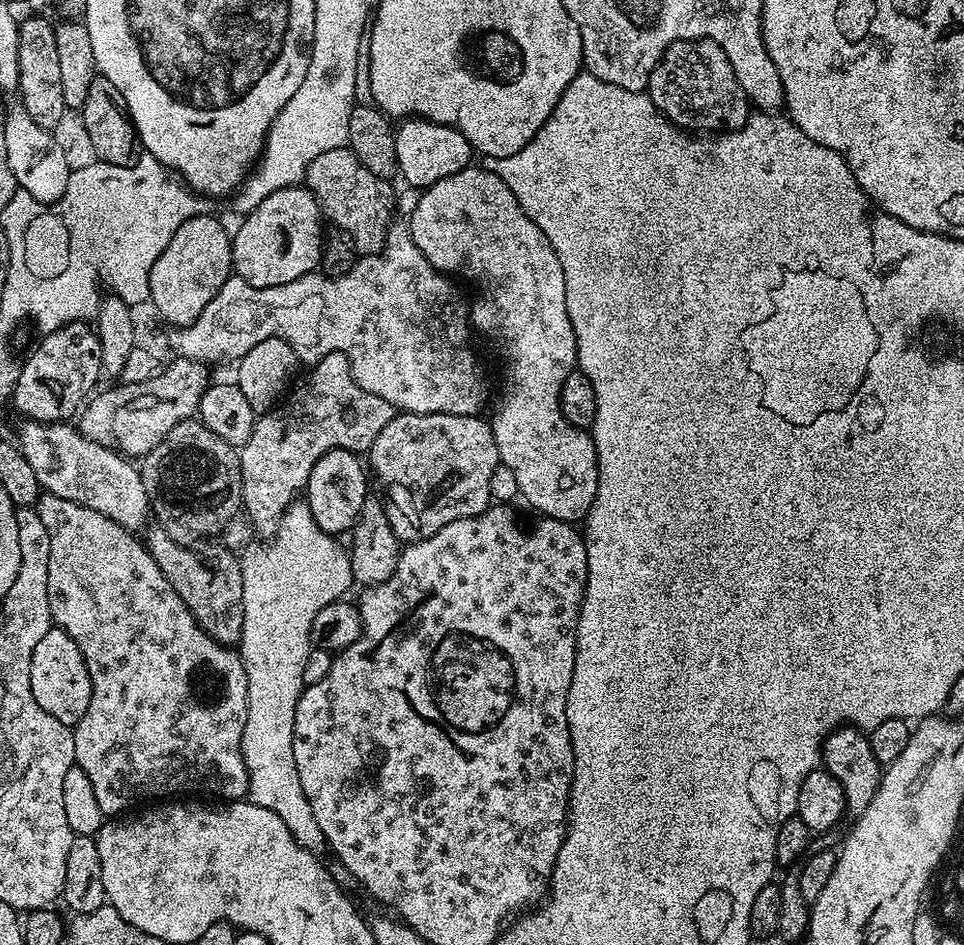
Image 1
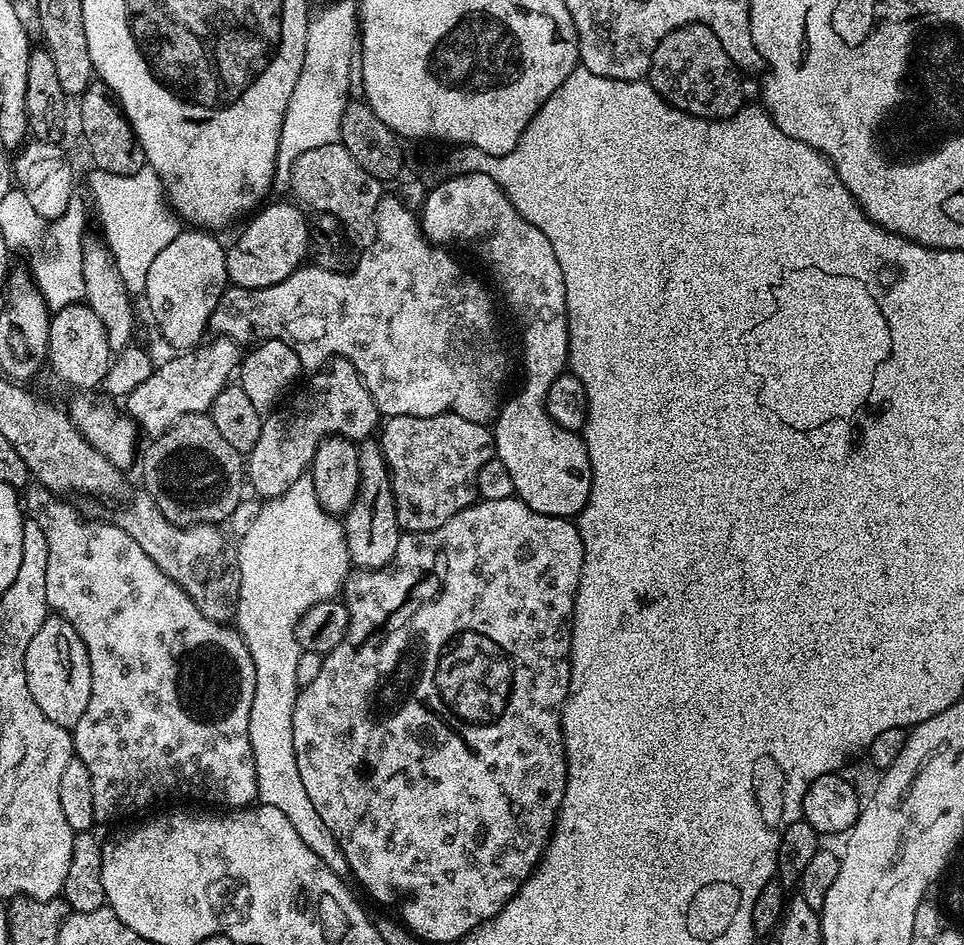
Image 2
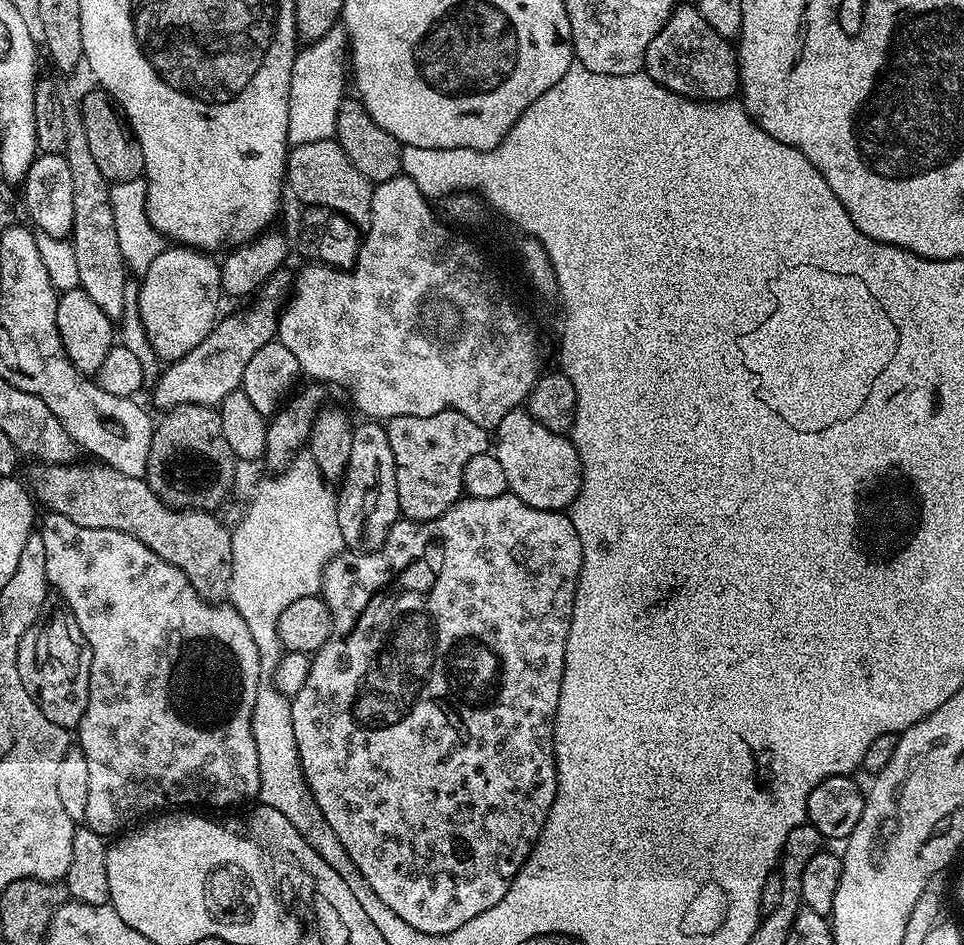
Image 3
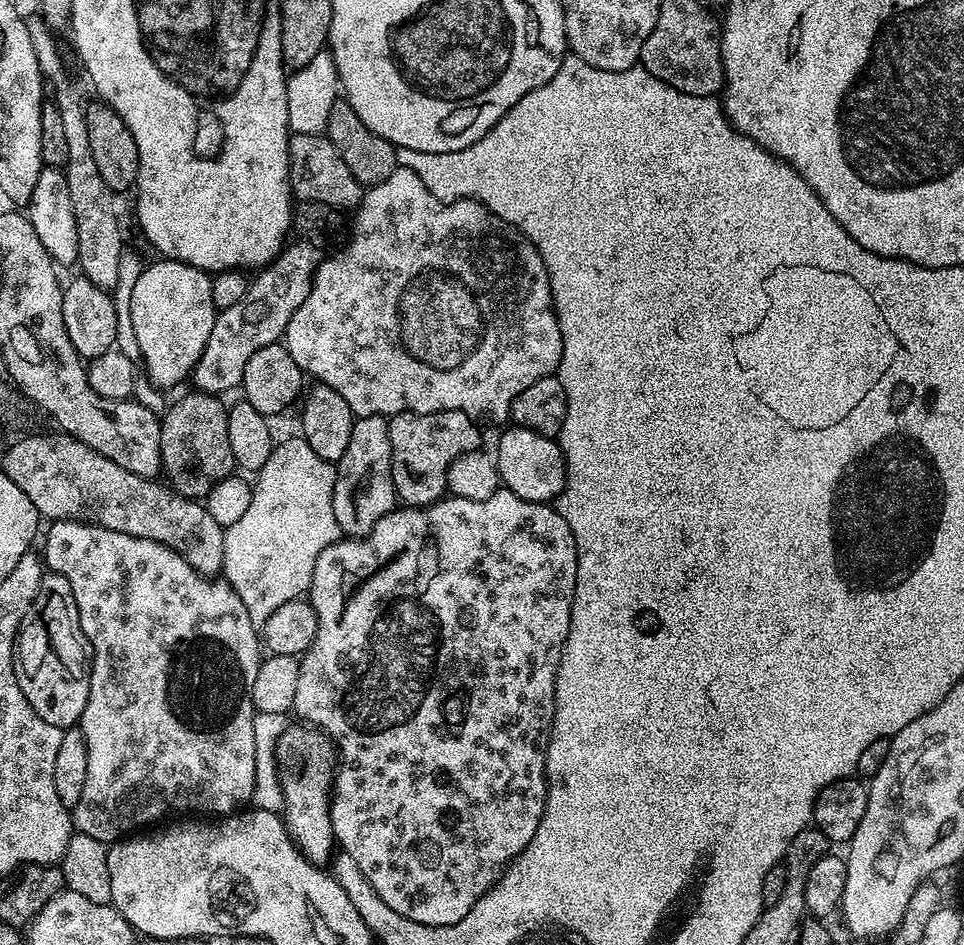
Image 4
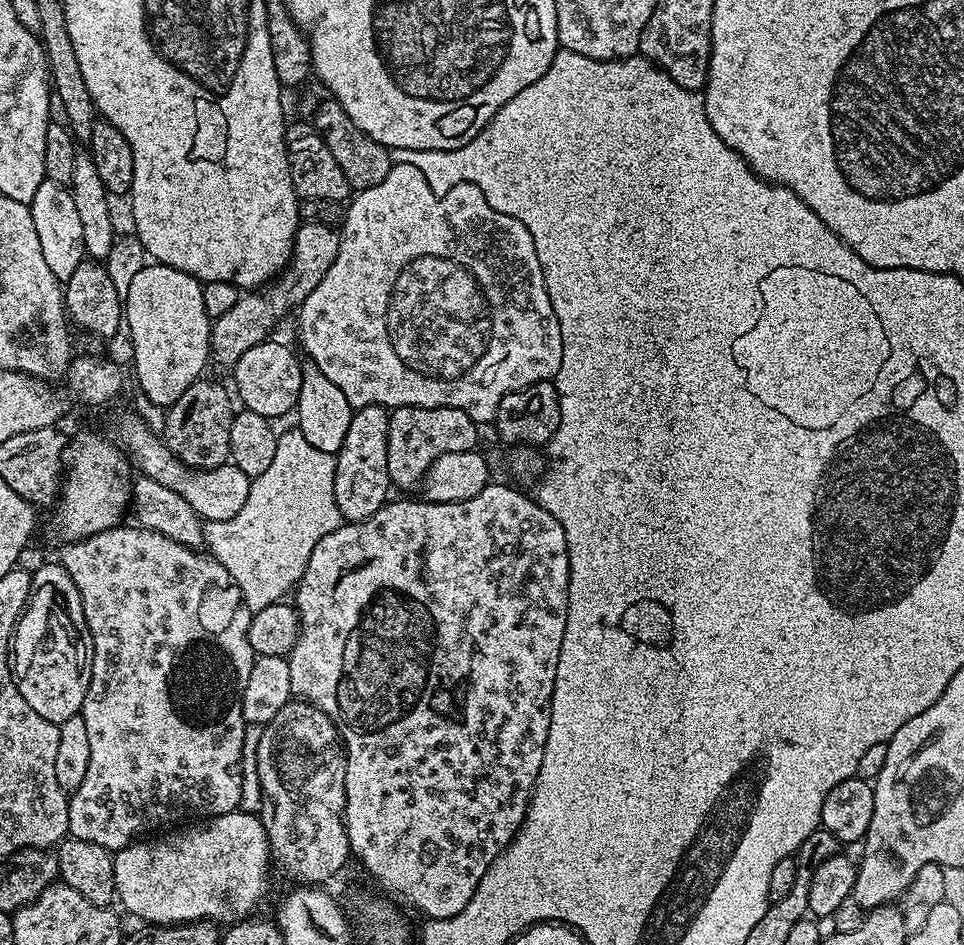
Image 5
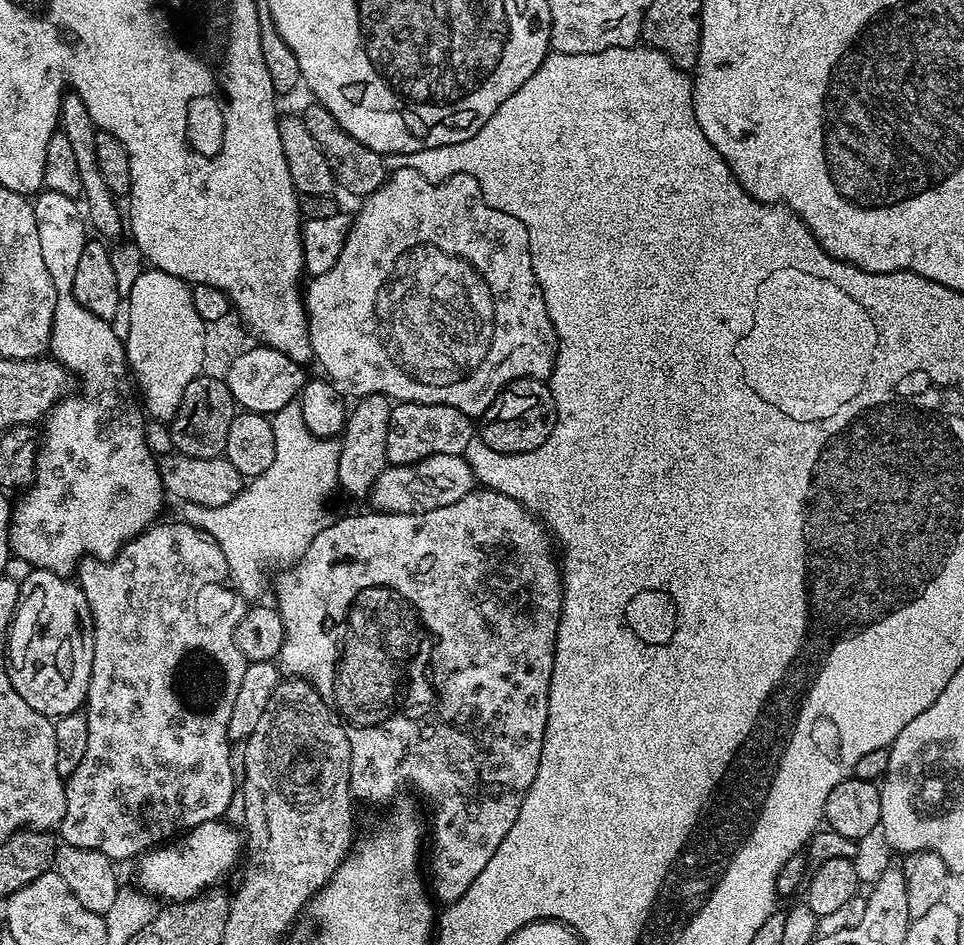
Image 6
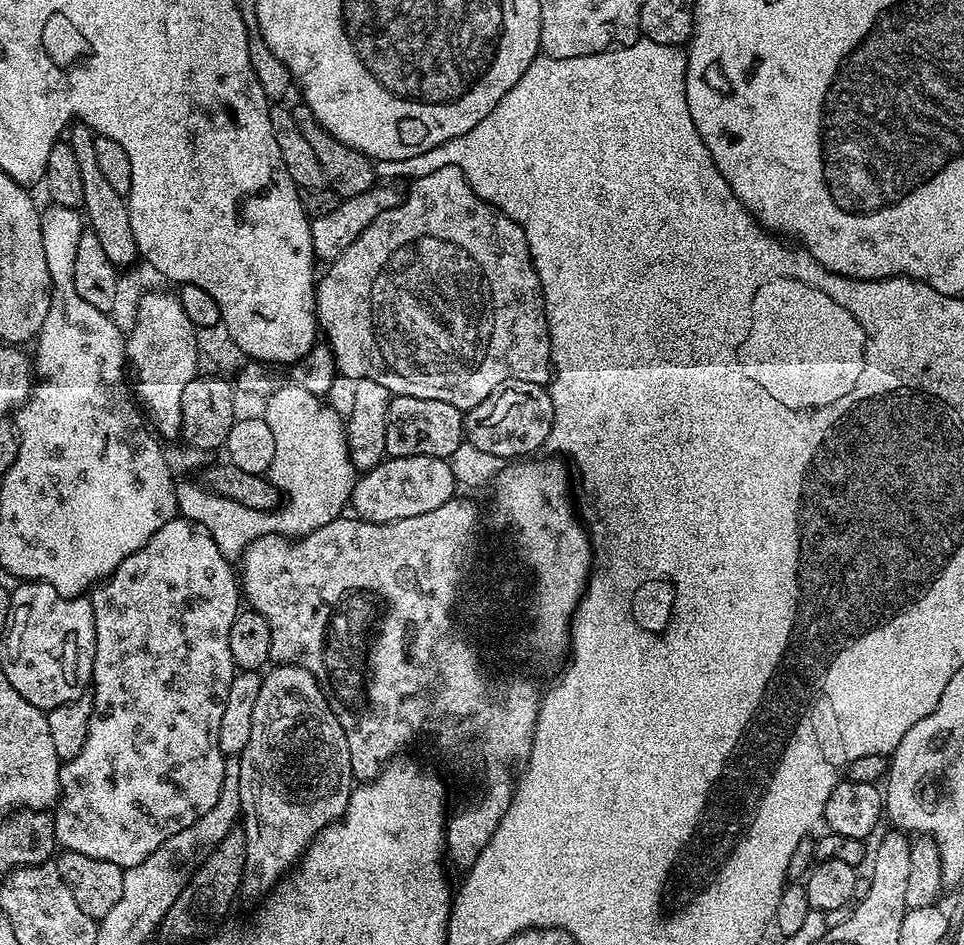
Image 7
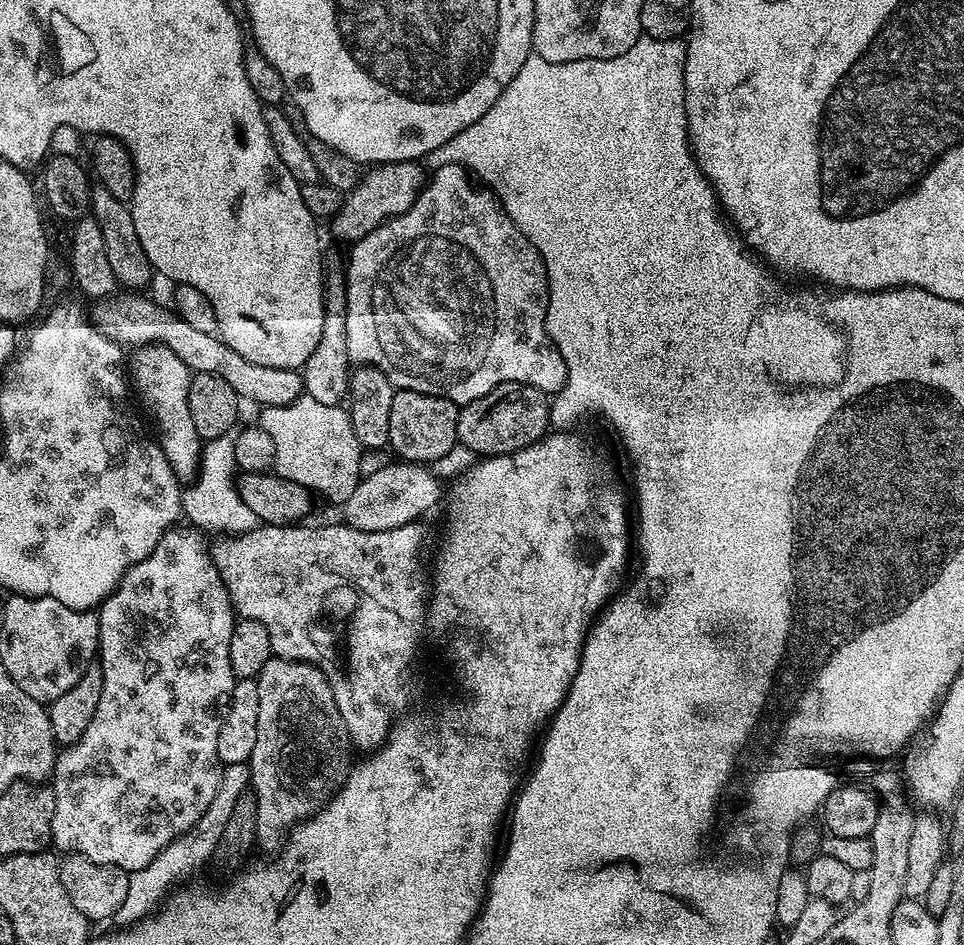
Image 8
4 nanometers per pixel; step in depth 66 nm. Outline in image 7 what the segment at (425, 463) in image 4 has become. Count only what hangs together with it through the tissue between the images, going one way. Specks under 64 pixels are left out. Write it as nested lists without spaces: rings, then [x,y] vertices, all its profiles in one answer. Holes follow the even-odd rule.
[[[392,397],[390,414],[386,414],[386,453],[389,457],[432,455],[450,458],[462,443],[465,443],[465,438],[464,412],[461,409],[450,406],[450,402],[438,402],[434,398]]]

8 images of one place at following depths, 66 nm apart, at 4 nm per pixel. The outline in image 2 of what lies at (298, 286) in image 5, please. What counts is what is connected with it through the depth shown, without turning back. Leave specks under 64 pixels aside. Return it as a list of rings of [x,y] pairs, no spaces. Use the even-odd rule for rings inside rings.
[[[223,338],[210,340],[191,350],[172,354],[176,356],[170,357],[161,368],[160,365],[153,367],[150,378],[146,378],[142,386],[137,386],[126,397],[127,415],[132,417],[141,433],[149,432],[149,437],[155,438],[161,436],[180,416],[208,412],[214,398],[218,398],[218,394],[222,394],[222,390],[237,375],[242,359],[241,345]]]

